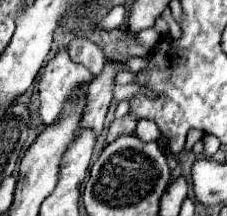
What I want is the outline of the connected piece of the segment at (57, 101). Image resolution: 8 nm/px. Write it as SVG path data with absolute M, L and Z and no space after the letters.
M61 47L55 57L45 65L45 71L39 81L41 93L41 119L45 123L55 121L63 101L67 101L67 93L75 89L75 85L83 85L83 81L91 81L93 75L87 67L71 61L67 47Z

